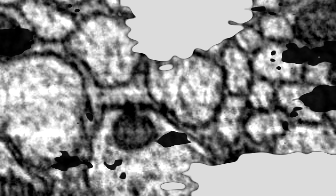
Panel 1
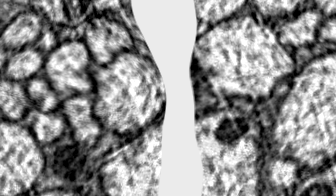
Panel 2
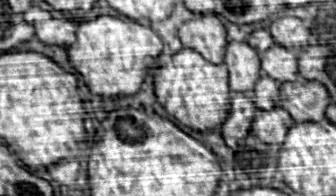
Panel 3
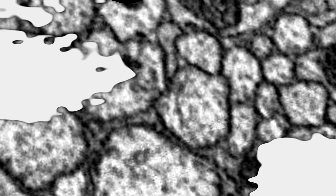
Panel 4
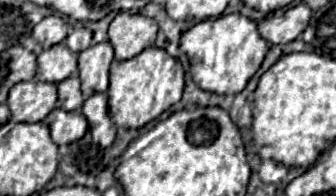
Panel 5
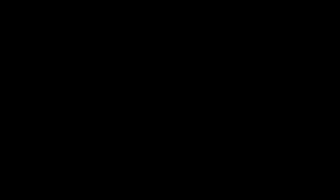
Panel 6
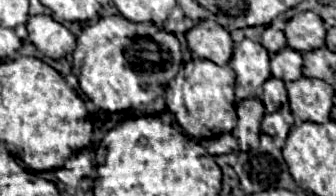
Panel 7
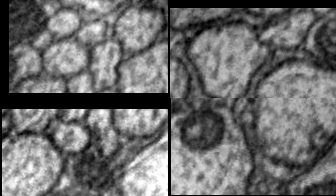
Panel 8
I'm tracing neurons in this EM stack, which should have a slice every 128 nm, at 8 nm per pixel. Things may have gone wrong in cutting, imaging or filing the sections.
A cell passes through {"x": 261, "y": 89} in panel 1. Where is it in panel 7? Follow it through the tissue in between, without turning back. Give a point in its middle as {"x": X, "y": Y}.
{"x": 274, "y": 97}

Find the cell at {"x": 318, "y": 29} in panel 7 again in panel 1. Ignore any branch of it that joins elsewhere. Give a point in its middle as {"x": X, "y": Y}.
{"x": 274, "y": 27}

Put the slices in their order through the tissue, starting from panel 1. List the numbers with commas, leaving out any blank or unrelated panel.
1, 8, 5, 3, 2, 4, 7

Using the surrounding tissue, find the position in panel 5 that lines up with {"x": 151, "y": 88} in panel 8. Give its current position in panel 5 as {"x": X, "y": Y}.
{"x": 143, "y": 94}

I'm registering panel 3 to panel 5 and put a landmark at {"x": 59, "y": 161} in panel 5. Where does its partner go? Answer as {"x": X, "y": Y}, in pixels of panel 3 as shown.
{"x": 276, "y": 161}

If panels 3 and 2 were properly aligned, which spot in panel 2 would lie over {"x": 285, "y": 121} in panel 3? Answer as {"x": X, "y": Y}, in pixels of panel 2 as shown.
{"x": 32, "y": 120}

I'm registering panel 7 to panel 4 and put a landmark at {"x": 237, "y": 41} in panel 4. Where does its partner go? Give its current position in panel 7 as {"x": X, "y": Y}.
{"x": 246, "y": 34}

